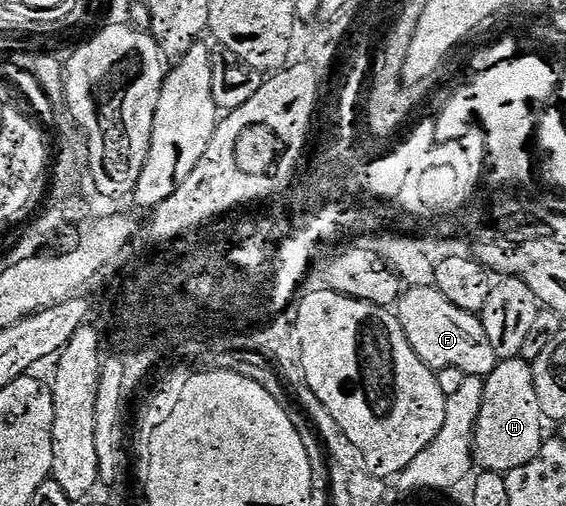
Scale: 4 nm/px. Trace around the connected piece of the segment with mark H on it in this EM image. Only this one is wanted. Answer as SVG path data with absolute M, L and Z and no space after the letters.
M519 358L516 360L499 360L498 365L492 370L490 376L485 377L486 397L484 406L480 412L478 425L474 431L474 458L479 469L488 472L511 472L513 468L524 466L532 462L538 456L539 450L544 443L542 436L542 401L540 399L540 388L536 383L534 369L527 361Z

